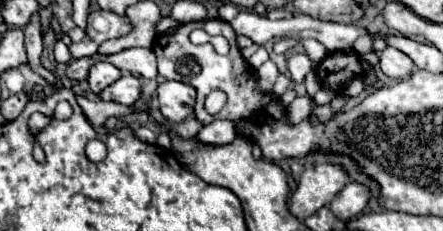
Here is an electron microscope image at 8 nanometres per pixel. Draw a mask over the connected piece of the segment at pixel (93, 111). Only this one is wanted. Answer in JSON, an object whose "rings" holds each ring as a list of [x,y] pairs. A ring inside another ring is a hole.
{"rings":[[[79,99],[79,105],[85,111],[85,117],[93,127],[103,127],[109,117],[127,117],[131,115],[131,107],[115,105],[115,103],[103,103],[103,101],[89,101],[89,99]]]}

